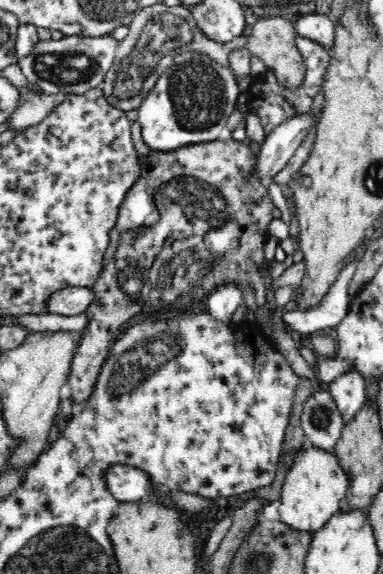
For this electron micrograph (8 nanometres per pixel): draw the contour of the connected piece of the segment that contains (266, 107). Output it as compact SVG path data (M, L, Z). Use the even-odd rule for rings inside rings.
M295 34L294 40L295 46L297 46L297 50L299 50L299 54L303 58L305 68L301 83L298 86L289 88L279 81L273 70L267 69L263 74L253 77L248 92L244 94L246 113L258 115L266 134L270 134L278 125L285 123L291 117L309 113L309 107L311 107L315 95L320 91L322 75L327 63L329 63L329 53L323 45L301 34Z

